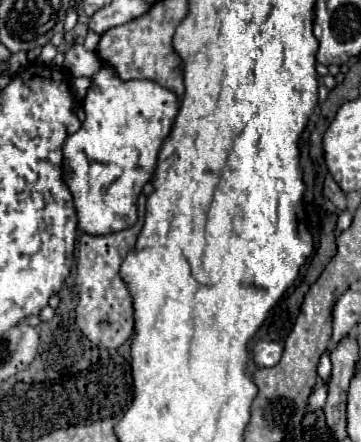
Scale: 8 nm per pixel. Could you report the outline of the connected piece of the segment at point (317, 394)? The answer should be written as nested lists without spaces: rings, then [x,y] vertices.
[[[324,382],[320,388],[316,388],[314,393],[309,397],[307,411],[313,412],[323,408],[328,396],[328,384]]]

